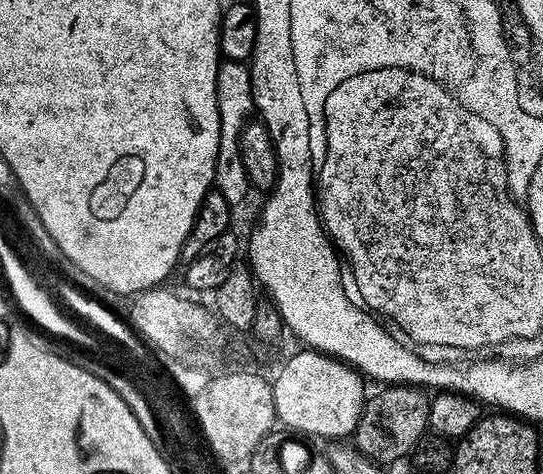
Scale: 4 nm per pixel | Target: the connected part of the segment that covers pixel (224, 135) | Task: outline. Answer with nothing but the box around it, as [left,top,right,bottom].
[213,62,255,205]

